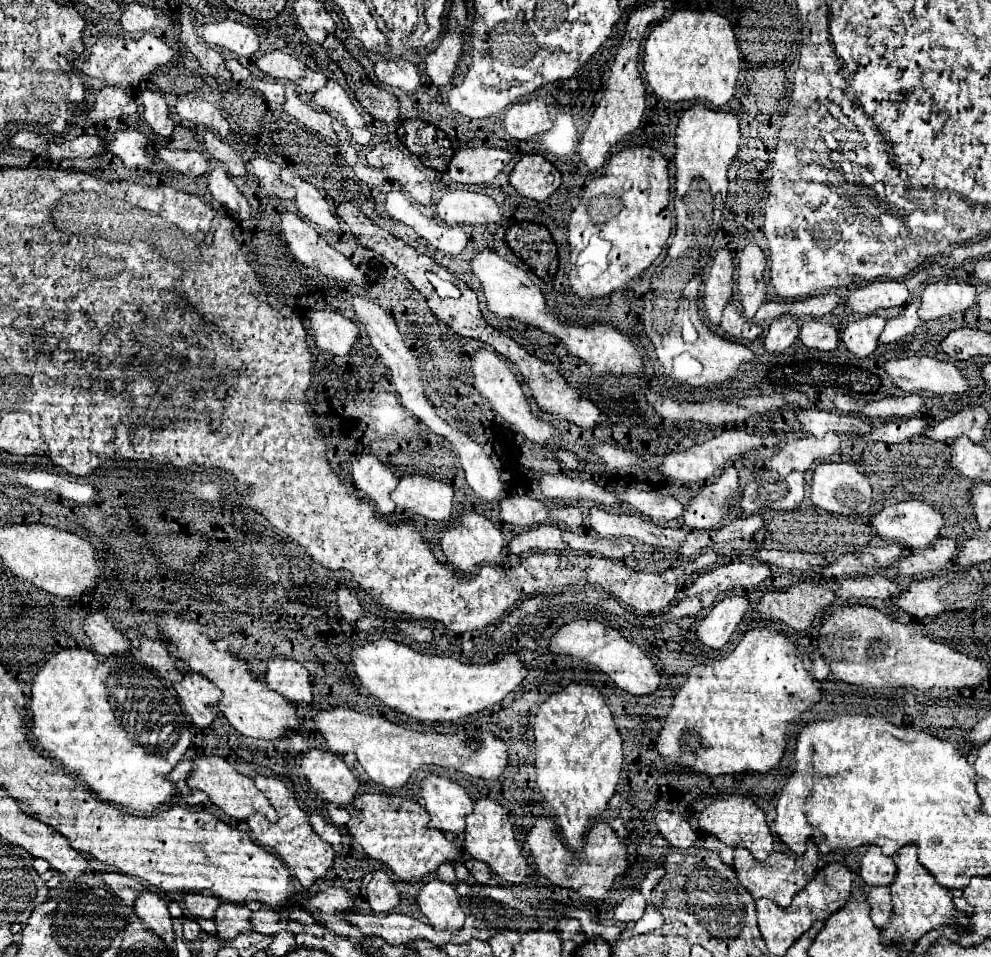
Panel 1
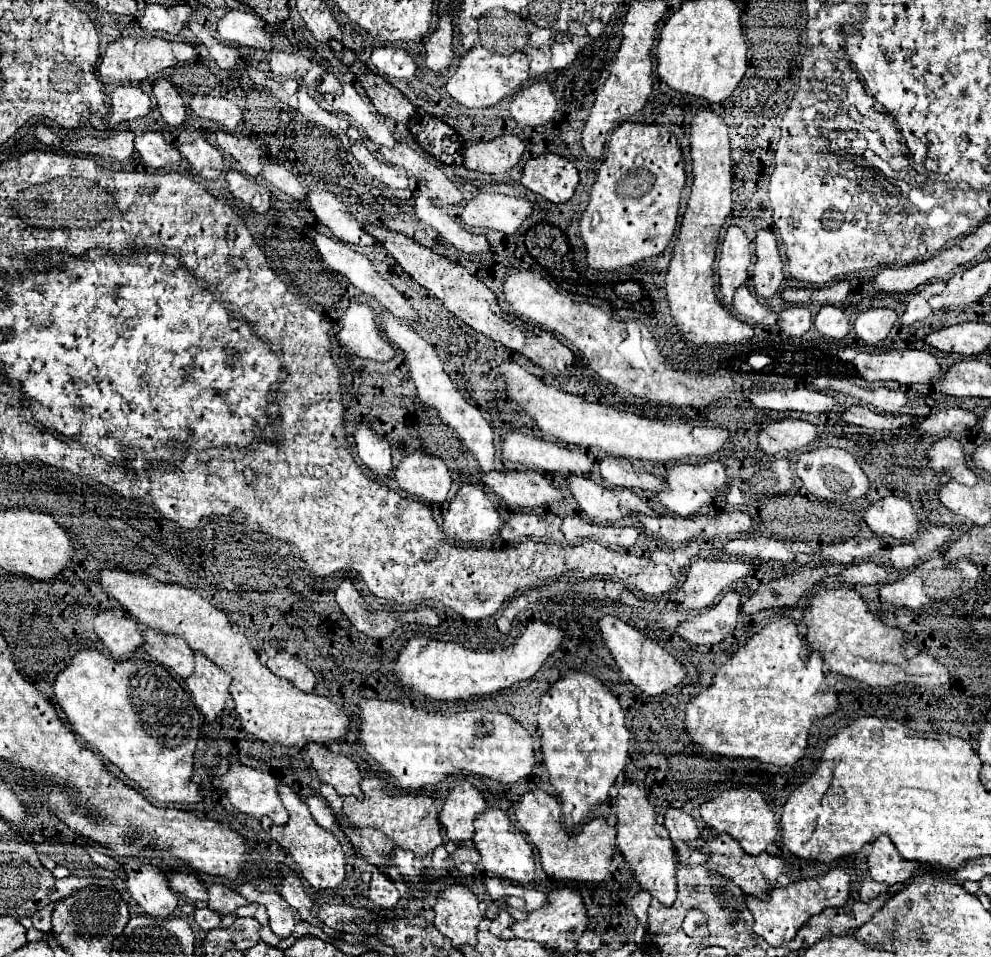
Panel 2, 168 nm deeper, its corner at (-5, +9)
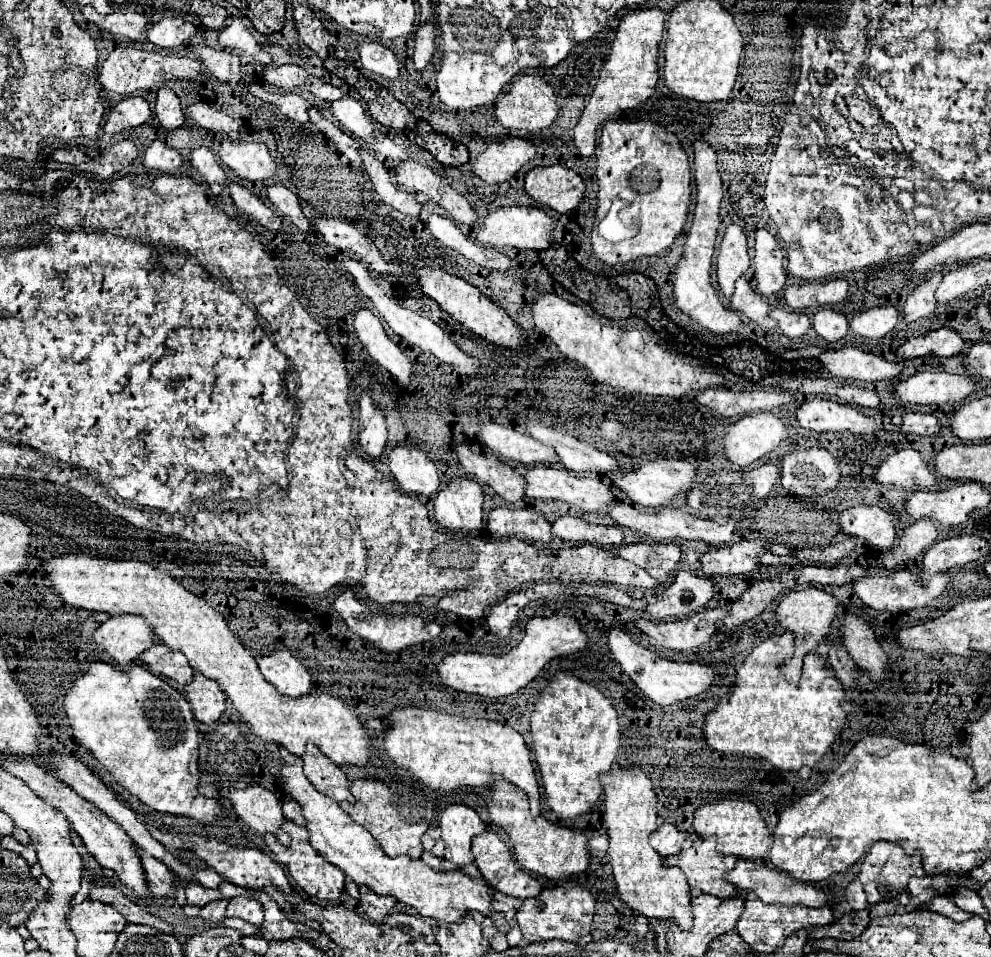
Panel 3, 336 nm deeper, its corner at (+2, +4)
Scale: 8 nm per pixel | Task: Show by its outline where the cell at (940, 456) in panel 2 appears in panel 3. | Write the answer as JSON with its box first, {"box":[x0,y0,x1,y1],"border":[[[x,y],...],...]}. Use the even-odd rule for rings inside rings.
{"box":[874,448,938,490],"border":[[[912,448],[890,454],[874,474],[874,480],[880,484],[894,484],[908,490],[914,490],[914,486],[918,490],[926,490],[938,484],[932,464],[924,460],[918,450]]]}

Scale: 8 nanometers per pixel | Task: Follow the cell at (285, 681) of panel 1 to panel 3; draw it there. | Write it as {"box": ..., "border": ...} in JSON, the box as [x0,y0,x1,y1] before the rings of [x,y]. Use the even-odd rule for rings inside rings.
{"box":[256,650,312,698],"border":[[[288,650],[272,652],[270,656],[256,658],[262,676],[274,684],[282,694],[300,698],[310,692],[312,682],[308,670]]]}

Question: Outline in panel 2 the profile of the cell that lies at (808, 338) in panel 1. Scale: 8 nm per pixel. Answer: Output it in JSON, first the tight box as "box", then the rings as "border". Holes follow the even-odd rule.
{"box":[815,305,849,339],"border":[[[833,305],[821,307],[821,311],[815,317],[815,327],[825,337],[831,337],[831,339],[843,339],[849,333],[849,321],[845,319],[843,311]]]}

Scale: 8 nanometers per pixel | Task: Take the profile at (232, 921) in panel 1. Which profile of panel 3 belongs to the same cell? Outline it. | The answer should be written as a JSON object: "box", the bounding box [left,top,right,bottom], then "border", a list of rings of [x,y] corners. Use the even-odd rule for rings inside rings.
{"box":[186,882,222,906],"border":[[[190,882],[190,886],[188,886],[188,890],[186,890],[186,900],[188,900],[188,904],[192,904],[192,906],[206,906],[206,904],[210,904],[212,900],[218,900],[222,894],[218,892],[218,890],[208,890],[208,888],[204,888],[204,886],[200,886],[200,884],[196,884],[196,882]]]}

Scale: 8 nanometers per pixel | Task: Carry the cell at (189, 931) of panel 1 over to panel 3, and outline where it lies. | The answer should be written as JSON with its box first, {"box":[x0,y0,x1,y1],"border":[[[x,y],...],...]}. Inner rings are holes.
{"box":[200,898,228,922],"border":[[[228,898],[214,900],[212,904],[208,904],[208,906],[200,908],[200,918],[202,918],[202,920],[206,920],[206,922],[220,922],[220,920],[224,920],[226,906],[228,906]]]}

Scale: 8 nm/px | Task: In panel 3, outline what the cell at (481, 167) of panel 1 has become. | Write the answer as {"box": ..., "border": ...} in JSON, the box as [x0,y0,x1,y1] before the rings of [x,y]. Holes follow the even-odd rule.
{"box":[472,138,534,184],"border":[[[506,138],[490,144],[472,164],[472,172],[488,184],[500,184],[512,178],[532,156],[534,146],[524,138]]]}

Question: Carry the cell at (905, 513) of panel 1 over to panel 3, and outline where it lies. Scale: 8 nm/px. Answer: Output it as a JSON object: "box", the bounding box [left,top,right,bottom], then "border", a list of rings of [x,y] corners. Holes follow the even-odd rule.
{"box":[840,506,896,548],"border":[[[856,506],[840,514],[840,528],[844,534],[864,538],[878,548],[892,548],[896,540],[896,528],[886,510],[878,506]]]}

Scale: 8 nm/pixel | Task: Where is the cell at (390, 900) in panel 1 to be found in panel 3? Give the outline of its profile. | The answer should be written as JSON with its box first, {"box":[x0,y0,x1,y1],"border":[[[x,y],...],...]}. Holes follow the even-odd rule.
{"box":[360,886,396,920],"border":[[[360,886],[360,906],[370,920],[384,918],[394,908],[394,904],[396,904],[396,900],[392,896],[378,896],[370,888]]]}

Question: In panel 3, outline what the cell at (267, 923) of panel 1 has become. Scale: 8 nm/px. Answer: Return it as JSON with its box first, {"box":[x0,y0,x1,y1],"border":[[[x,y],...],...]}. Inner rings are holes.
{"box":[226,896,264,926],"border":[[[236,896],[230,900],[226,916],[236,916],[242,918],[246,922],[250,922],[255,926],[260,926],[264,921],[264,912],[262,904],[254,898],[246,898],[246,896]]]}

